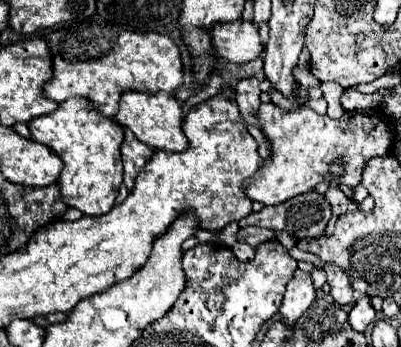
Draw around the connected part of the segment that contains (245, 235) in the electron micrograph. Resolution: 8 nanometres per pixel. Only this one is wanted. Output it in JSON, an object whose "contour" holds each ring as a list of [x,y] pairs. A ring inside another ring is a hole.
{"contour":[[[243,227],[243,229],[239,229],[239,233],[237,233],[237,241],[245,241],[245,243],[249,243],[249,245],[259,245],[259,243],[263,243],[263,241],[267,241],[267,239],[271,239],[273,235],[271,235],[273,231],[265,231],[265,229],[259,229],[259,227]]]}

